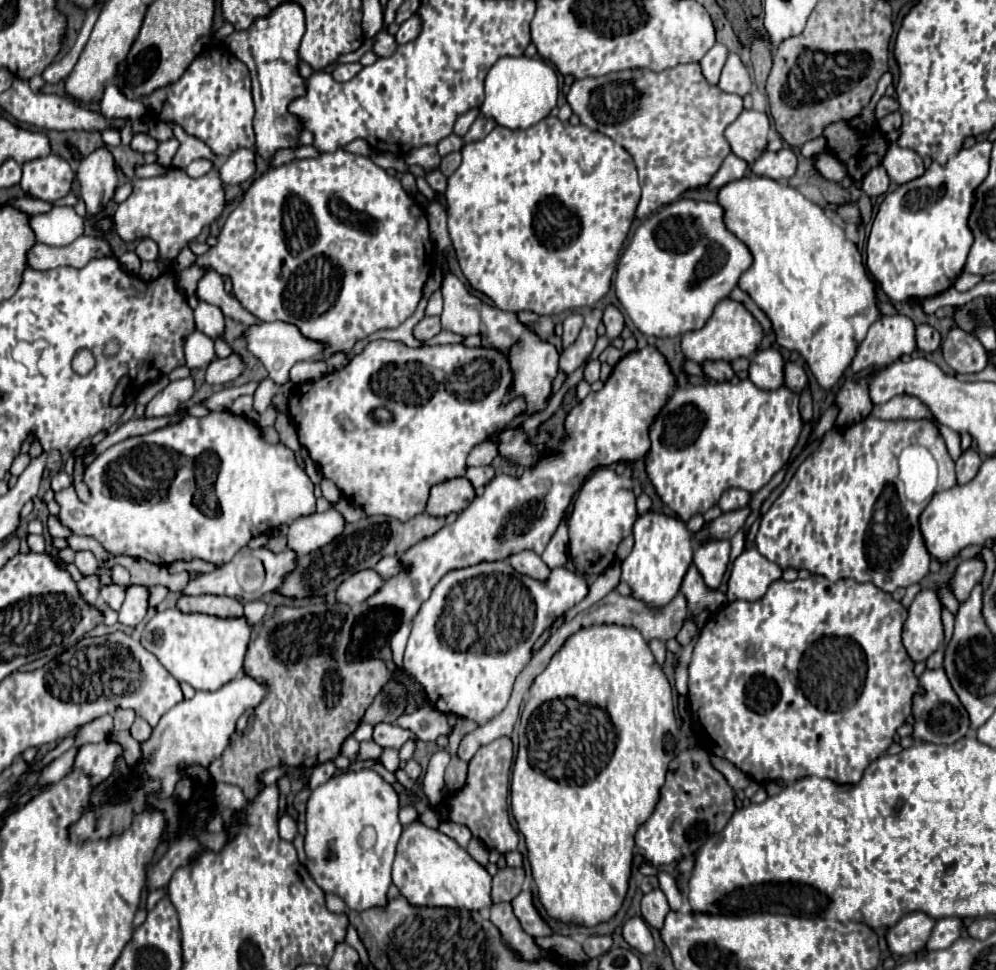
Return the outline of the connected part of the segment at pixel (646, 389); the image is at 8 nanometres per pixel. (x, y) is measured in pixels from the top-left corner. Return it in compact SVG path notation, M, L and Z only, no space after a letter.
M647 345L645 349L625 355L615 365L603 389L597 393L591 391L567 415L565 429L569 437L559 443L563 445L563 457L559 457L559 461L543 461L543 465L535 465L531 473L525 471L521 479L497 475L485 485L485 495L475 497L453 523L447 523L439 533L405 551L403 563L407 569L397 577L387 579L383 589L379 589L379 593L367 601L389 603L403 613L403 623L391 637L391 651L397 667L403 665L401 661L411 631L411 621L439 579L451 569L477 565L481 561L507 559L511 553L519 553L523 549L533 549L537 555L541 555L573 495L593 469L641 459L643 453L647 453L651 445L647 437L647 425L651 425L651 417L659 413L659 405L663 405L673 391L675 377L667 367L665 357L655 347Z

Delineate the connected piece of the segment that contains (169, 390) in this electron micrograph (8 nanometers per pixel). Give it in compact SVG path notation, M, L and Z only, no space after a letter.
M193 377L171 381L161 393L157 393L145 409L145 417L165 417L183 407L195 393Z

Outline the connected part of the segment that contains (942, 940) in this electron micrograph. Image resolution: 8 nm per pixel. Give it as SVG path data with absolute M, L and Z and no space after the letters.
M945 917L939 919L931 931L931 937L927 941L927 949L929 951L937 951L937 949L947 949L953 945L953 941L959 939L963 929L963 921L957 917Z

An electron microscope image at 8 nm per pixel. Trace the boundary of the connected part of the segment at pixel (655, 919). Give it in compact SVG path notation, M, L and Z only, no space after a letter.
M653 889L651 893L643 895L643 899L641 899L641 913L643 913L643 919L651 927L661 929L663 921L665 921L665 915L669 913L669 903L667 903L665 893L661 889Z

